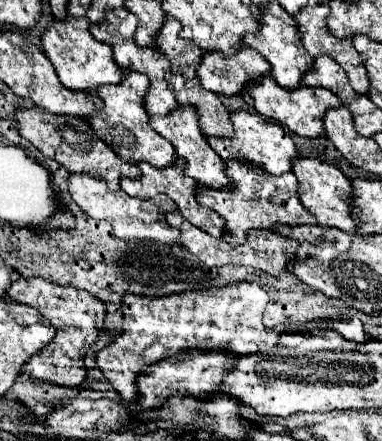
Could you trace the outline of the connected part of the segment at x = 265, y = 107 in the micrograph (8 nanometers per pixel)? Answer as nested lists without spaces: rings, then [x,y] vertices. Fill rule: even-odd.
[[[264,75],[264,77],[258,77],[258,79],[250,81],[246,85],[246,93],[250,95],[252,105],[260,115],[276,119],[288,131],[292,131],[296,135],[302,135],[302,137],[310,137],[310,139],[324,135],[324,121],[322,121],[324,111],[328,107],[340,105],[340,99],[336,99],[336,95],[332,95],[332,91],[328,91],[328,89],[300,85],[296,91],[286,91],[270,75]]]

